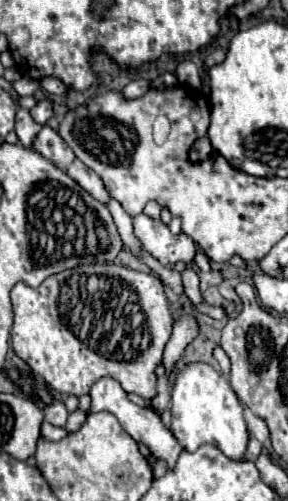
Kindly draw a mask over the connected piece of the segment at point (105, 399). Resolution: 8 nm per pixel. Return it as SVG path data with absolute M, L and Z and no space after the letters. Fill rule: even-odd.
M99 378L99 380L91 386L89 396L91 396L91 412L103 412L103 410L107 410L107 412L115 414L117 420L121 422L123 430L125 430L131 438L135 438L135 440L141 442L141 444L147 444L147 446L151 448L151 452L153 452L155 458L163 458L163 460L167 462L167 466L173 468L173 464L177 462L177 458L179 458L179 454L181 454L183 448L181 448L181 444L175 440L175 436L171 434L171 430L167 430L167 428L163 426L159 414L155 414L153 408L141 408L141 406L133 404L133 402L127 398L127 392L121 388L121 384L119 384L117 380L113 380L113 378Z

